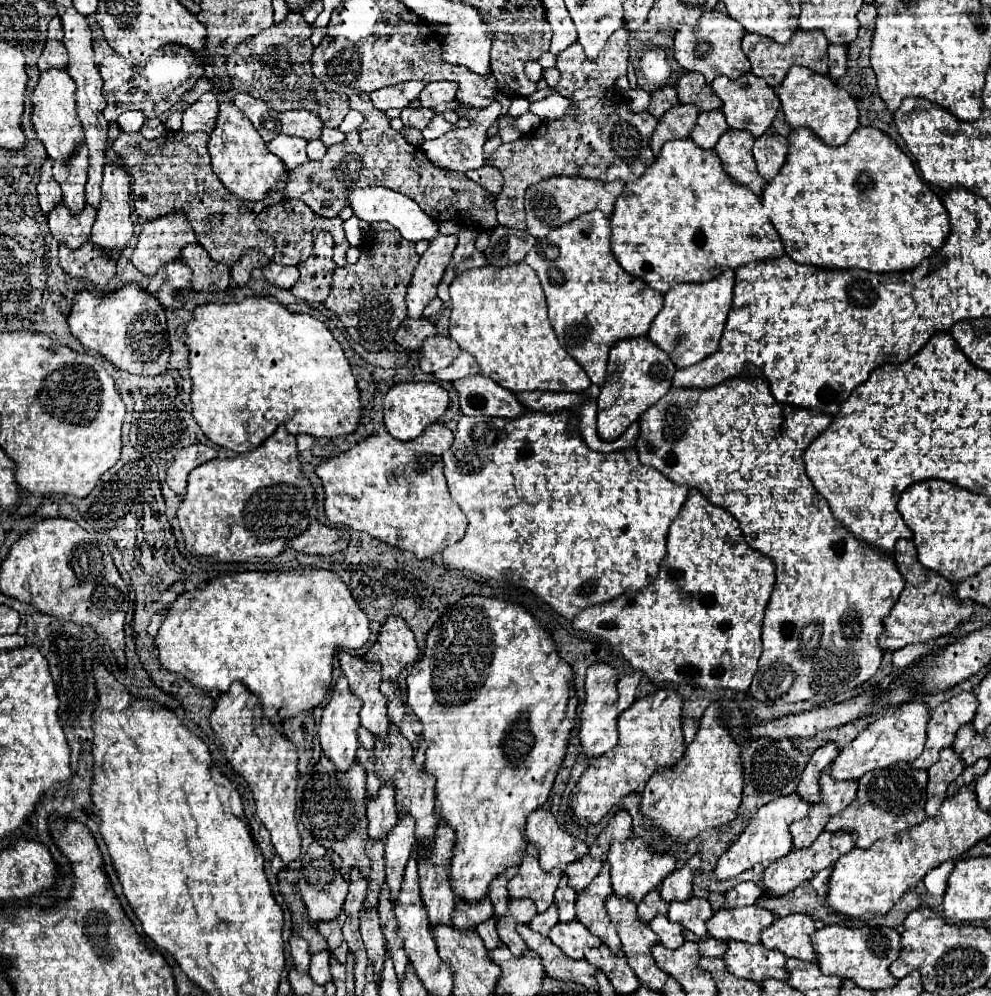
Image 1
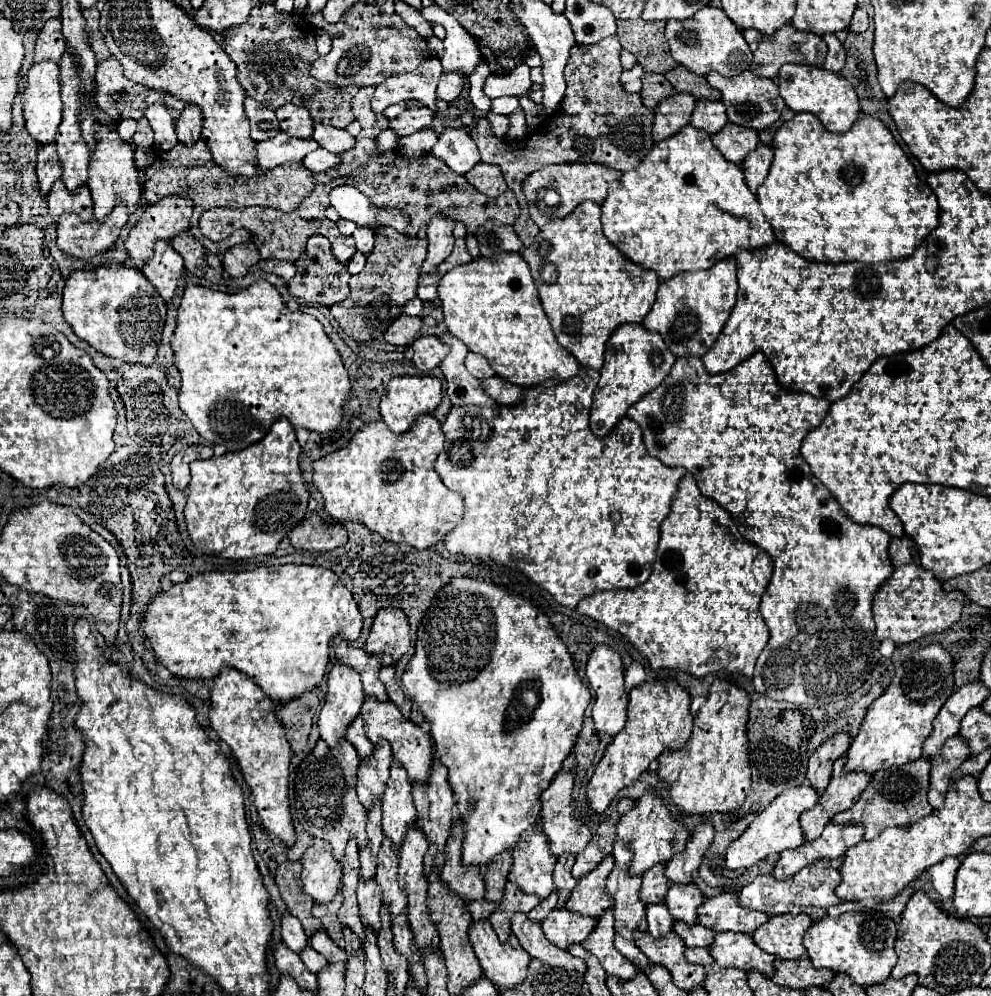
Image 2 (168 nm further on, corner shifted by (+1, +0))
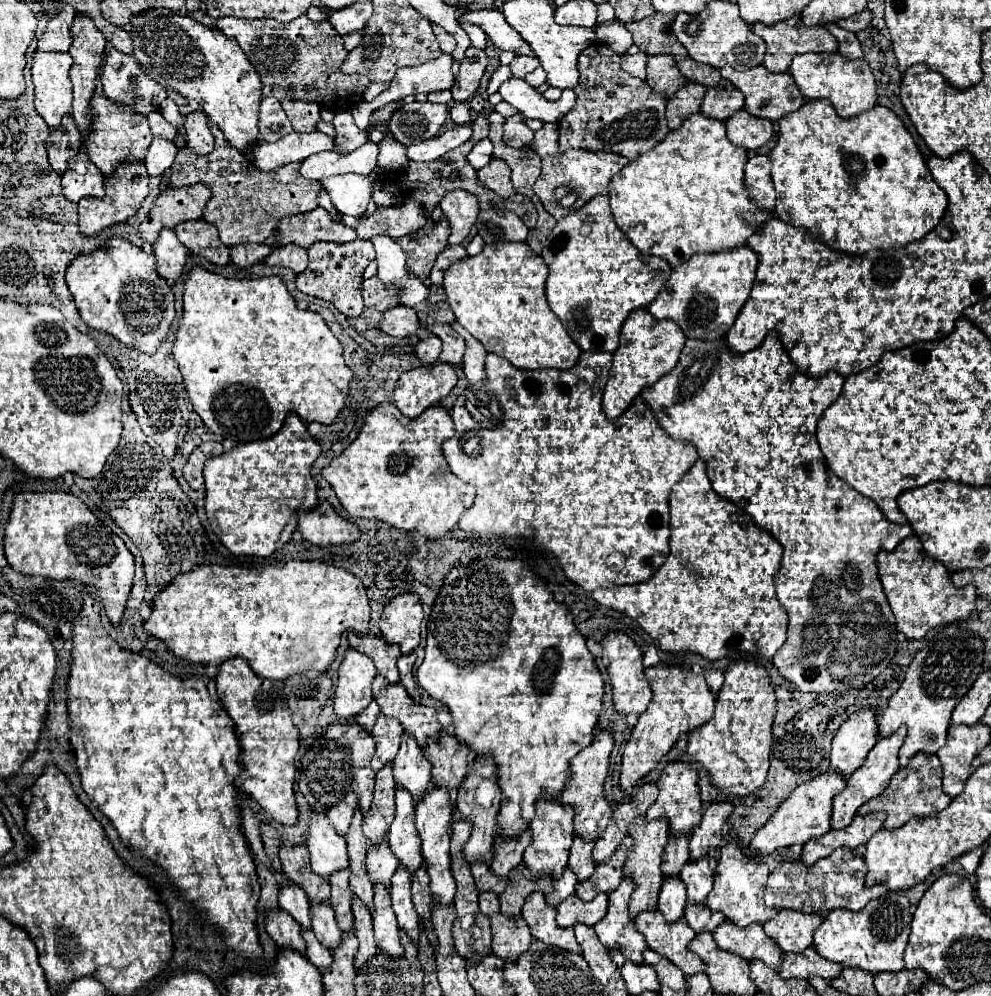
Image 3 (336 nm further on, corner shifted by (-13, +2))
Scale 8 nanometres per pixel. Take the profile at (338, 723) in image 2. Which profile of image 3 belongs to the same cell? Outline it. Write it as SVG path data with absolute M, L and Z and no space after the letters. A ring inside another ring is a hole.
M348 649L338 675L338 685L334 693L334 711L342 719L350 719L360 713L372 701L372 679L376 675L376 667L372 659L356 649Z

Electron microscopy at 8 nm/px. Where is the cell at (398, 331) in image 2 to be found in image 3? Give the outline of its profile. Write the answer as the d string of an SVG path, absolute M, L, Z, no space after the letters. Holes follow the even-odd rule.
M404 305L392 307L390 311L386 311L386 313L382 315L380 329L382 329L384 333L388 333L388 335L394 335L394 337L414 335L416 329L418 329L416 311L414 311L412 307L404 307Z

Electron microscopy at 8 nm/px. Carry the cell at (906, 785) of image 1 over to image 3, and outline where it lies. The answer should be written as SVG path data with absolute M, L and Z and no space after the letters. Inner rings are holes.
M918 753L910 765L902 767L890 781L890 785L884 789L884 793L880 793L878 797L870 799L868 803L864 803L858 813L866 815L872 811L884 811L888 815L884 829L896 829L902 827L908 819L912 817L928 817L934 815L938 811L942 811L946 805L950 805L950 797L942 791L942 765L940 759L936 755L928 755L928 753Z

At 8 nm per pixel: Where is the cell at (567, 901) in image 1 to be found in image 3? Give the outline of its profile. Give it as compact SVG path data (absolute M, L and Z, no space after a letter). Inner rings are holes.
M574 837L572 847L570 847L570 857L568 857L568 867L578 875L578 881L588 879L596 867L594 859L592 859L592 845L594 843L586 843L578 837Z

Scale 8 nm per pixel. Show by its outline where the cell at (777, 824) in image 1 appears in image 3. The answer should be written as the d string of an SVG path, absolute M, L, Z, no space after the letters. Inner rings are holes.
M828 771L822 773L802 785L798 785L790 797L776 809L776 813L768 819L768 823L754 835L750 843L750 851L760 853L772 853L780 847L790 847L794 843L806 843L812 837L820 837L830 831L830 817L832 817L832 799L836 793L840 793L846 787L846 777Z

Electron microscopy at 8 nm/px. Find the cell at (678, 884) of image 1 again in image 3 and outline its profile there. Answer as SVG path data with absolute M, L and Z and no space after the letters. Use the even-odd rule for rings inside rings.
M722 801L712 803L704 811L702 823L698 823L694 835L690 835L690 859L698 859L722 847L722 823L728 819L732 809L730 801Z

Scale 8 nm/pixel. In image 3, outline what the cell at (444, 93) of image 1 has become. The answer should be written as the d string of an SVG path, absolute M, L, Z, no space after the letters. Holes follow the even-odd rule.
M470 47L466 51L466 55L460 63L460 73L450 89L454 101L468 101L470 97L474 97L486 65L488 65L488 55L484 49Z

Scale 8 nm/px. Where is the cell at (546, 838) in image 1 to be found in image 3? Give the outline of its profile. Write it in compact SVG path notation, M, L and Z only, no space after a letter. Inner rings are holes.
M602 729L596 733L594 741L580 751L572 763L570 763L570 779L564 785L564 791L560 795L560 803L562 805L572 805L576 815L574 815L574 833L580 835L584 841L596 841L600 833L604 833L610 817L612 817L612 809L604 797L604 781L608 775L608 765L610 765L610 753L614 747L614 737L610 731Z

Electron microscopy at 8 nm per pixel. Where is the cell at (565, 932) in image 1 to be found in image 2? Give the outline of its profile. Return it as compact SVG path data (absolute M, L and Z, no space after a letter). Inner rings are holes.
M554 909L542 923L548 941L560 949L568 949L574 943L586 941L594 927L596 927L594 917L580 917L578 913L566 909Z

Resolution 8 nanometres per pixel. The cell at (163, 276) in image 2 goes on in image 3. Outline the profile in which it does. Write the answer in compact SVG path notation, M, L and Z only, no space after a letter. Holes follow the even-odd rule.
M162 229L154 243L156 271L166 281L176 281L182 275L182 267L188 257L188 249L178 241L172 229Z

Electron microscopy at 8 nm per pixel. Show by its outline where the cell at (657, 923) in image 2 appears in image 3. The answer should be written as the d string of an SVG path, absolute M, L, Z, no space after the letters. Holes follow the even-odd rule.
M664 879L662 883L662 891L658 897L658 909L664 913L666 921L678 921L684 913L684 905L686 905L686 885L682 883L682 879Z

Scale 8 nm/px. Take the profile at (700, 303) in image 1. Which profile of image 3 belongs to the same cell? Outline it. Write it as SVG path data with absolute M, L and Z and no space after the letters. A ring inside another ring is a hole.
M748 245L720 253L696 253L686 263L672 269L672 275L664 283L660 295L656 295L654 303L650 303L648 311L656 319L676 321L686 337L704 341L720 339L734 325L736 315L750 295L756 265L758 257Z

